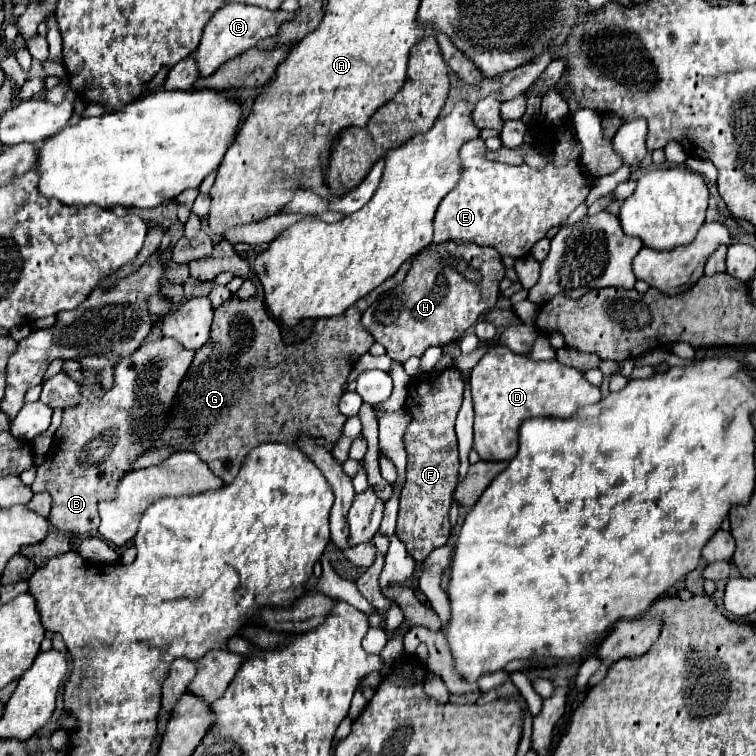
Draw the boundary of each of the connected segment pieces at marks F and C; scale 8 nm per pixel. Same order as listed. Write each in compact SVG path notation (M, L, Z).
M448 368L442 372L424 372L422 376L416 376L410 380L408 386L408 398L406 398L406 412L410 414L410 424L404 432L404 446L408 452L408 478L406 486L402 490L402 502L400 502L400 514L398 514L398 526L396 536L406 544L406 550L416 562L422 562L432 550L446 544L450 536L450 522L448 522L448 508L452 502L452 492L458 482L458 442L454 432L456 414L462 406L464 398L464 376L458 368Z
M226 4L210 18L210 22L206 24L206 28L202 32L198 48L192 52L200 78L212 76L226 60L232 60L234 56L240 56L242 52L254 48L260 40L276 36L280 24L290 22L290 20L294 20L292 12L282 12L282 10L270 12L270 10L264 10L258 6L248 6L248 4Z

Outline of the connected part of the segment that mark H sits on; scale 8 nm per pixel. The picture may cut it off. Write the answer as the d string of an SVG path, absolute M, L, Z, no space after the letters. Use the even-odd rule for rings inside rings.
M466 242L430 244L414 258L406 280L382 294L362 314L362 324L374 340L386 348L386 354L392 360L404 362L410 356L420 358L430 346L444 346L462 338L484 312L490 312L496 306L504 270L506 268L494 248Z

